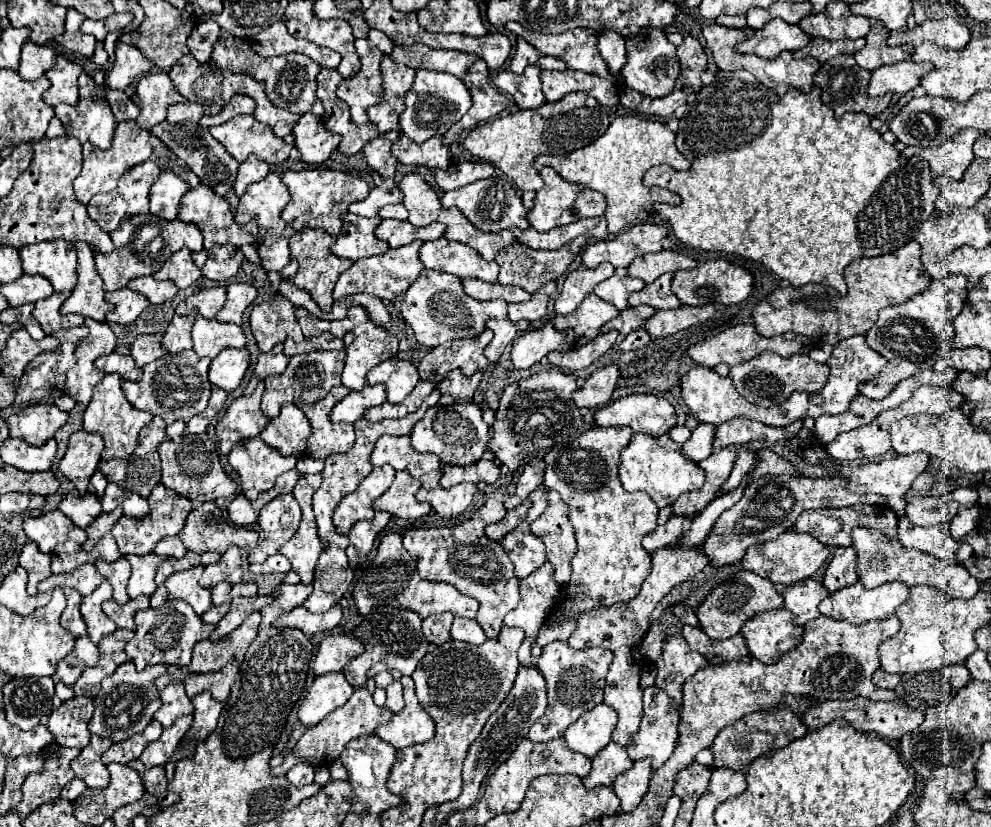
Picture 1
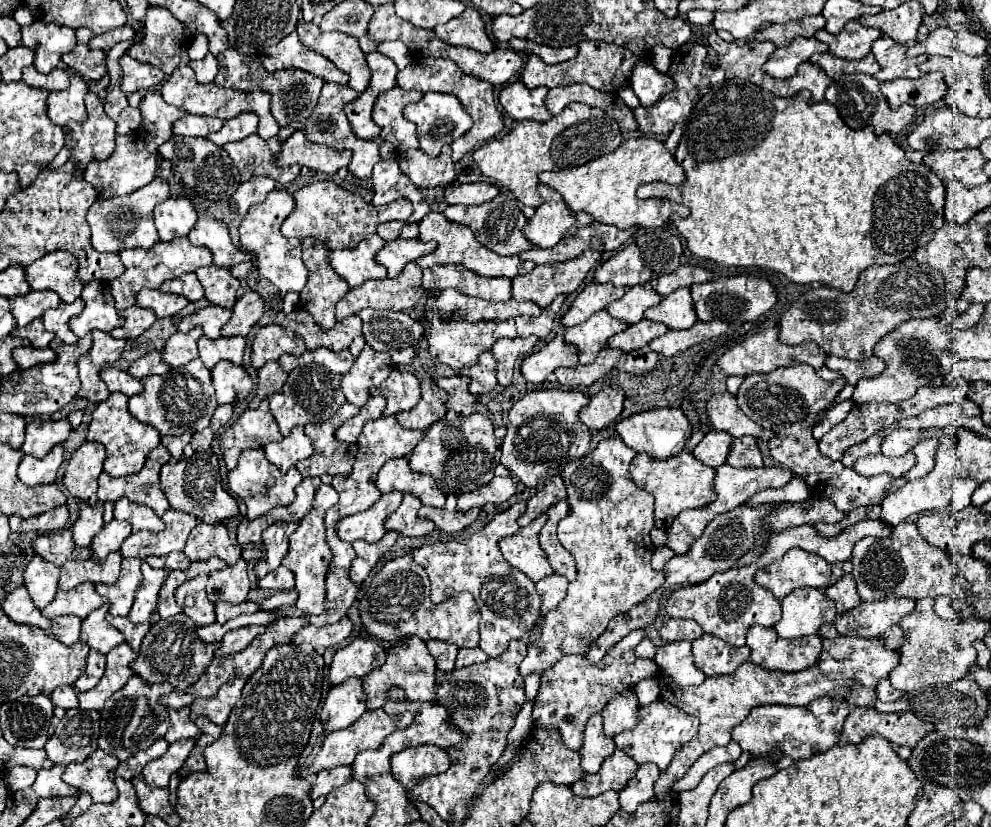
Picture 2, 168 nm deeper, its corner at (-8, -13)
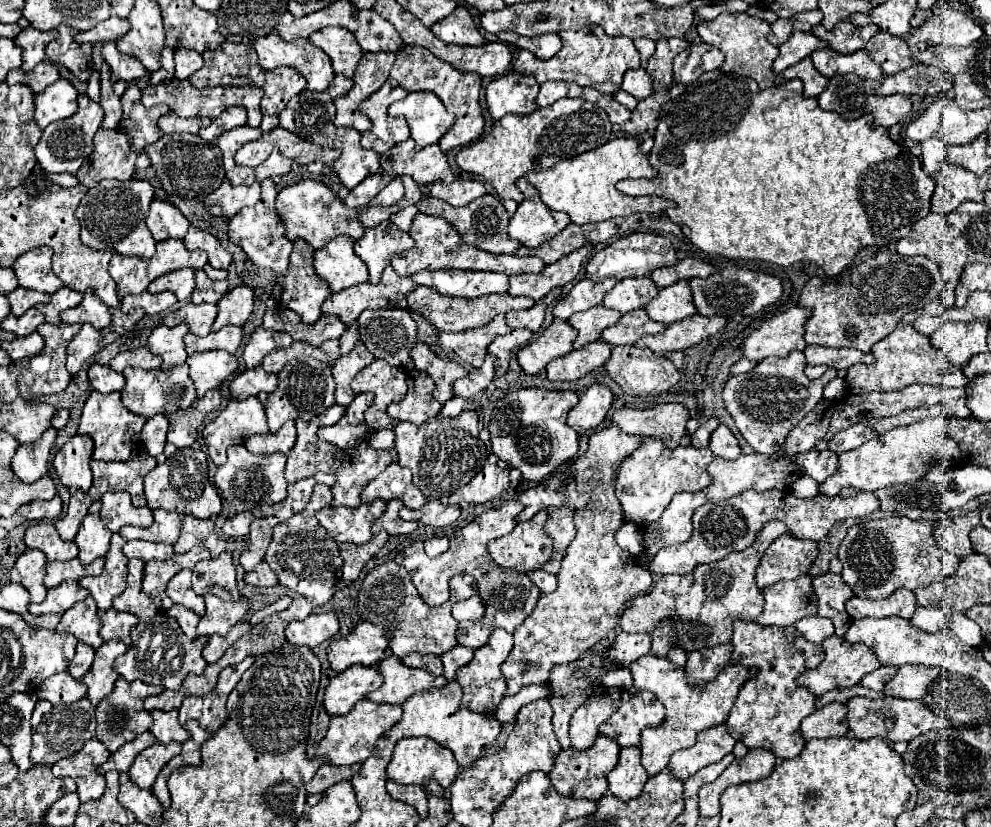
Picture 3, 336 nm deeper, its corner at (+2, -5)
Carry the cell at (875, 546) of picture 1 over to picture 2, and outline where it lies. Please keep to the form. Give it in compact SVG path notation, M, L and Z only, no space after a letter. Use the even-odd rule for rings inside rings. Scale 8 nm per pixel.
M900 523L894 527L894 533L886 539L864 537L854 545L852 553L854 579L858 585L858 595L862 601L884 601L892 597L908 599L966 599L970 595L970 583L960 575L958 567L942 549L934 549L918 533L916 523Z

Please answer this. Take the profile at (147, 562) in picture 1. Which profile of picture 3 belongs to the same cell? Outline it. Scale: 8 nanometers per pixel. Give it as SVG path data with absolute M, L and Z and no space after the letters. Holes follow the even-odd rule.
M130 559L128 561L128 585L122 595L118 595L112 603L114 609L118 611L128 611L134 613L140 621L148 621L158 613L158 607L150 597L142 593L142 575L144 575L144 561L140 559Z

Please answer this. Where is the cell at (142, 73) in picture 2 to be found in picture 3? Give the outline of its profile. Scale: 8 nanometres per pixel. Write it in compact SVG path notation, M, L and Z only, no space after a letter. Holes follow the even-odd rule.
M112 41L102 45L102 57L110 65L110 71L114 73L114 77L120 81L134 81L134 79L140 79L142 75L146 75L146 67L138 59L126 55L126 53L120 53L116 49L116 43L112 43Z

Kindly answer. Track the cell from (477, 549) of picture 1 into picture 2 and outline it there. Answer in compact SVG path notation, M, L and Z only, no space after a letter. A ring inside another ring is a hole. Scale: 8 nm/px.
M518 501L506 511L498 513L490 523L486 523L480 531L472 533L470 537L464 539L454 539L432 544L425 544L424 549L412 551L412 557L418 565L424 567L428 573L430 585L432 585L432 601L442 603L446 601L446 595L456 595L456 593L472 593L476 597L478 609L482 613L480 619L480 643L478 647L488 655L488 657L500 657L510 639L520 639L532 623L538 619L540 611L540 595L534 589L534 583L524 577L524 573L512 569L508 561L504 561L500 549L498 549L498 539L518 531L516 519L526 511L526 503Z

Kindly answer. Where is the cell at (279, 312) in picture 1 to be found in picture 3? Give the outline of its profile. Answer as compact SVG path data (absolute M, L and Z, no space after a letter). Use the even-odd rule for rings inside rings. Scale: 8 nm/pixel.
M258 327L252 335L250 341L244 347L244 363L248 369L254 369L256 365L262 363L262 359L274 351L288 347L292 343L288 333L278 333L278 331L268 331L264 327Z

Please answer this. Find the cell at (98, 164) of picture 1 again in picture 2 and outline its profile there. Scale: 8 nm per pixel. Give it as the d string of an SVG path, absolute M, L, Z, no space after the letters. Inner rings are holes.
M116 135L116 149L106 161L92 161L86 167L86 181L96 189L96 199L112 199L120 195L128 195L144 185L148 185L156 177L158 155L148 153L144 139L140 135Z

